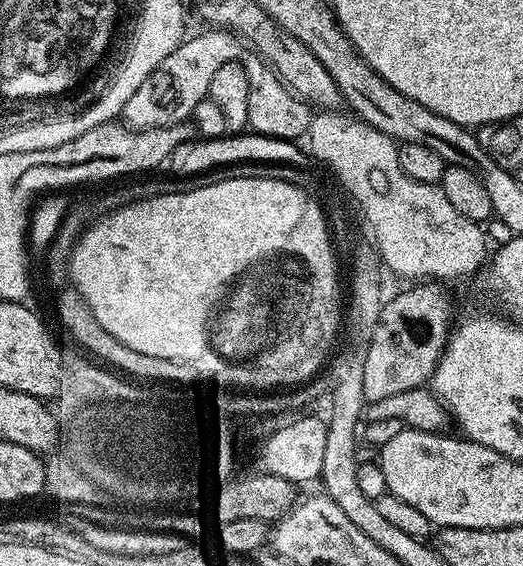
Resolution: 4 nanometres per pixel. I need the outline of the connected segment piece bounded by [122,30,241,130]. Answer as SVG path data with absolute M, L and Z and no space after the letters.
M204 30L197 36L189 35L174 50L174 54L169 54L160 63L158 70L142 82L126 102L122 113L122 120L127 127L133 130L141 128L168 128L172 124L185 123L191 117L194 106L205 99L210 86L210 78L214 78L214 73L226 66L226 62L237 59L241 54L241 45L237 37L230 32L223 30Z

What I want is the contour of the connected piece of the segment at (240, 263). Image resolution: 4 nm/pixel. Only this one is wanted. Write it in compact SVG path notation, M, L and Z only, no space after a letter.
M235 176L226 182L214 182L214 186L202 186L202 190L194 190L190 194L165 194L161 197L146 198L134 201L114 209L107 216L99 217L85 229L80 239L71 248L71 256L67 263L67 275L70 277L71 287L84 299L86 306L93 312L94 318L102 329L112 334L121 344L136 350L150 358L170 359L185 362L196 362L209 351L210 322L212 311L216 303L223 301L229 295L233 281L239 281L249 270L255 269L264 262L269 253L282 251L289 247L288 235L300 224L300 219L306 216L306 210L300 200L305 193L298 190L297 185L287 184L284 180L270 178L242 178Z

